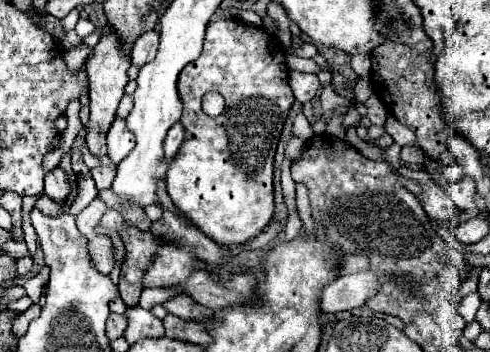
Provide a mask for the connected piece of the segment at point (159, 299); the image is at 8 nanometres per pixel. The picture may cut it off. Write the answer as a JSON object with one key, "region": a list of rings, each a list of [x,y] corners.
{"region":[[[145,288],[142,290],[139,306],[151,310],[156,305],[161,305],[168,299],[183,294],[183,290],[167,290],[163,288]]]}

